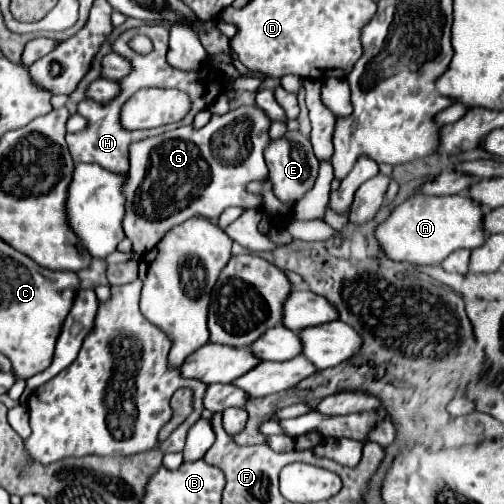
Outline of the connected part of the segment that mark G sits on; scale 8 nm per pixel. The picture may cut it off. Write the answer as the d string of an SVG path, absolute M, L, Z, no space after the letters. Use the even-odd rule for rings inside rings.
M240 106L226 114L212 114L210 122L202 128L194 126L180 126L176 130L164 132L154 138L144 138L130 146L130 170L128 182L124 188L126 194L126 218L124 218L124 232L132 240L132 248L142 256L152 250L160 238L172 230L174 226L182 224L192 216L204 218L218 218L228 206L240 208L260 208L262 198L260 194L252 196L244 190L250 180L264 182L268 178L268 168L264 162L264 150L270 142L270 118L258 106ZM200 156L210 166L210 182L200 182Z

